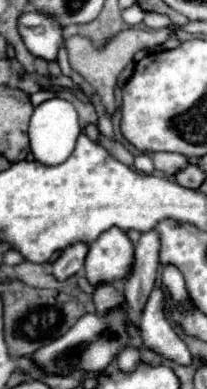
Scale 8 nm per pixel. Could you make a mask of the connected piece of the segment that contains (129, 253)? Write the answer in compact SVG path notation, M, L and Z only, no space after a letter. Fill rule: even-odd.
M110 227L88 247L84 261L86 279L92 285L98 285L100 281L112 283L128 275L132 261L134 261L132 241L122 229Z

